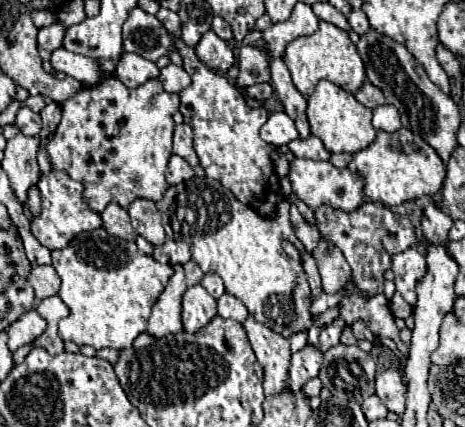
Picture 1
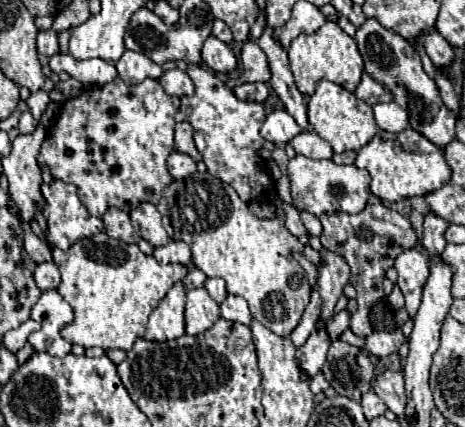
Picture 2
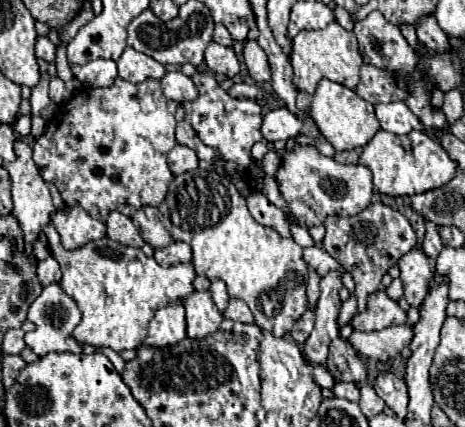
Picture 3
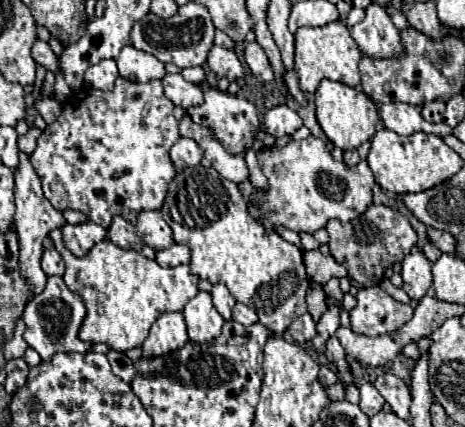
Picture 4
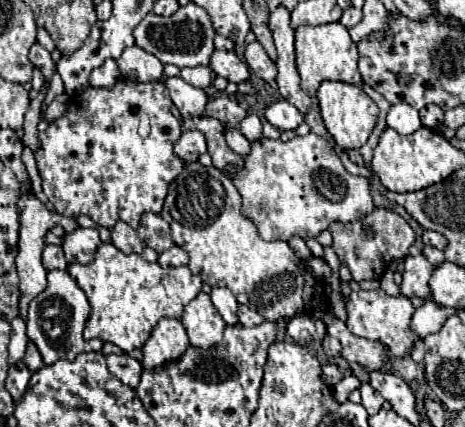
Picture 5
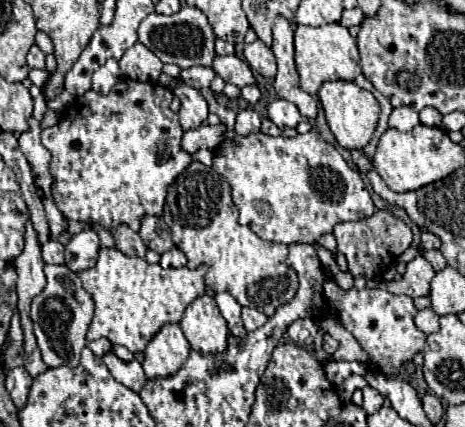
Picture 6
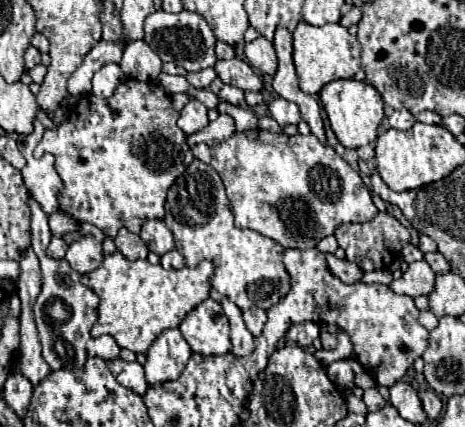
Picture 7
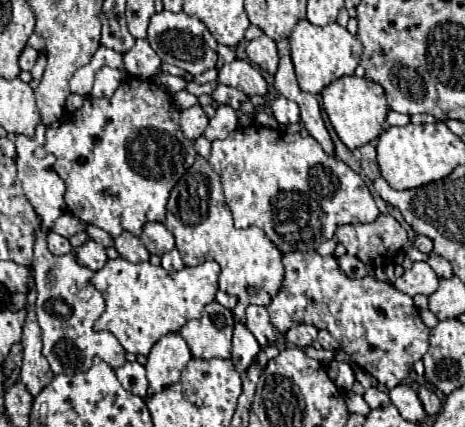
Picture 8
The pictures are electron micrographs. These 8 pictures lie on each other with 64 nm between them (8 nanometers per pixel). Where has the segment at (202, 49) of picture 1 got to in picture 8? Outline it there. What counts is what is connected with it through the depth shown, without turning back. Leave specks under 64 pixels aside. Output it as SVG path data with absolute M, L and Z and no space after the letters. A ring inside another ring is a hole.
M234 60L232 64L224 64L224 68L218 74L218 82L238 88L248 96L264 96L268 92L264 76L246 60Z

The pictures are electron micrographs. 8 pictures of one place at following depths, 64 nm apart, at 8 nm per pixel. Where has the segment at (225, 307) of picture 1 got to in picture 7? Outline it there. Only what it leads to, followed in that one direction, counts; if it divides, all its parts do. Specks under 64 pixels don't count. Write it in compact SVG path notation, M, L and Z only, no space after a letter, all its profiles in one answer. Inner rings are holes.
M248 308L244 312L244 322L246 322L246 328L254 336L260 336L262 334L262 328L266 324L266 310L262 310L262 308Z

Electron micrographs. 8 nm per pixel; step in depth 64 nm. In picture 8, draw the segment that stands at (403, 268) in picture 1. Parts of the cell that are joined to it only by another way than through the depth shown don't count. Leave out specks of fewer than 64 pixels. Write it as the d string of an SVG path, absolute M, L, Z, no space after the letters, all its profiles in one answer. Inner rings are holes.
M414 262L410 270L406 270L400 278L396 278L394 286L408 296L416 294L430 296L438 288L438 276L426 262Z

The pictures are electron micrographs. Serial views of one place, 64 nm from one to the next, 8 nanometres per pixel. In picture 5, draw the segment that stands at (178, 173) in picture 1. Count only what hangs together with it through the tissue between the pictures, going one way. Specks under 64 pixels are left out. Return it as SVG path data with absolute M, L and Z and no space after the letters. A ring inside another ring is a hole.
M184 130L180 140L174 144L174 152L188 164L196 162L206 152L206 136L200 130Z

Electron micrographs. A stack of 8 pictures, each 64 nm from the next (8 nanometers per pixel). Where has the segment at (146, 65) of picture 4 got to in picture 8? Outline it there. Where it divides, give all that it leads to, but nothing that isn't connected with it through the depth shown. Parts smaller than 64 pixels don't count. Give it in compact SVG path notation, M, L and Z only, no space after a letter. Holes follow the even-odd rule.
M136 40L136 44L124 54L124 66L132 76L138 78L152 78L160 70L160 58L150 48L148 40Z

